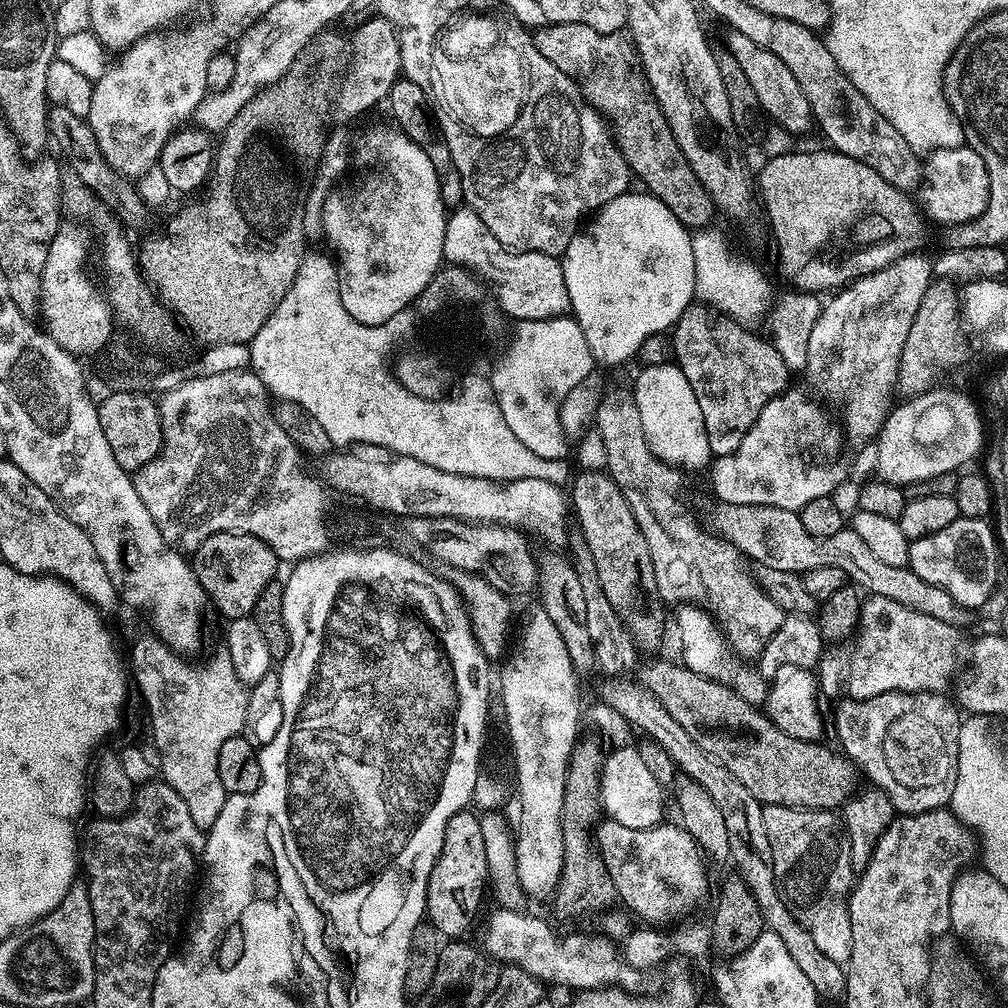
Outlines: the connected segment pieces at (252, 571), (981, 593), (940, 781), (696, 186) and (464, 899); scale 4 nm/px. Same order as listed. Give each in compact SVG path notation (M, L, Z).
M219 532L206 538L196 548L190 563L211 607L216 607L225 621L251 616L258 594L278 576L278 561L272 547L248 532Z
M965 516L938 530L938 534L918 538L908 545L908 567L912 572L918 574L922 582L930 582L930 586L942 586L956 604L969 610L977 610L991 598L1000 576L1000 559L993 525L988 520Z
M887 692L865 700L844 698L836 708L836 736L840 739L843 755L863 775L865 772L875 787L886 793L897 813L913 816L951 805L958 774L958 734L962 712L946 697L944 692Z
M545 23L544 27L535 29L534 39L538 46L538 54L547 58L562 74L571 78L579 88L581 95L588 104L604 117L612 139L618 146L622 158L628 163L628 171L633 177L641 180L643 187L656 196L667 207L678 222L689 230L703 230L713 223L712 212L714 205L710 194L698 182L694 170L690 170L690 162L686 162L686 154L678 146L658 102L652 96L652 88L644 77L644 68L640 64L640 56L636 52L636 45L627 35L620 32L599 32L590 30L590 26L581 24L554 24Z
M465 810L454 814L450 822L446 822L446 834L442 838L442 850L438 854L438 862L434 862L434 870L428 883L427 919L441 932L444 938L460 938L472 924L480 903L486 896L488 884L488 867L486 866L486 841L482 839L480 816Z

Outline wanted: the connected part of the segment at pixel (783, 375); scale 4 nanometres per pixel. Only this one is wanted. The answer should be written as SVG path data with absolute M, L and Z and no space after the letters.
M688 307L681 314L670 336L671 351L674 363L686 374L690 390L694 390L694 398L698 398L713 457L725 456L738 450L738 442L754 426L762 406L789 387L790 369L771 339L763 340L749 327L699 307Z

